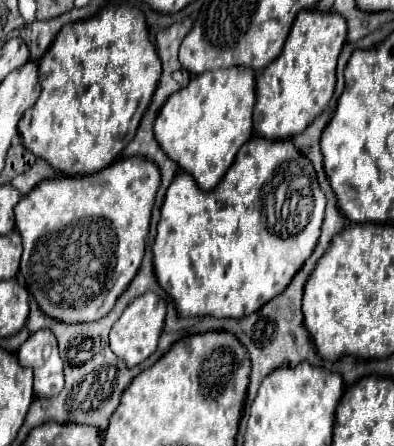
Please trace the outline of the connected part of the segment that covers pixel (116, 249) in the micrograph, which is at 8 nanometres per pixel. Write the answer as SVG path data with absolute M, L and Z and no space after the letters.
M130 156L130 158L120 158L114 164L110 164L110 168L104 168L102 172L96 172L90 176L66 176L66 178L42 180L42 184L36 184L34 190L20 200L20 204L16 206L16 228L22 236L22 246L24 246L22 260L20 260L20 274L24 276L28 290L32 292L40 310L46 316L62 320L62 322L70 322L70 324L72 322L96 322L112 310L116 298L126 290L126 286L132 282L132 278L136 276L136 272L142 264L148 226L150 226L150 212L152 212L152 204L154 204L154 196L156 196L158 186L160 186L158 166L154 162L142 158L142 156Z

